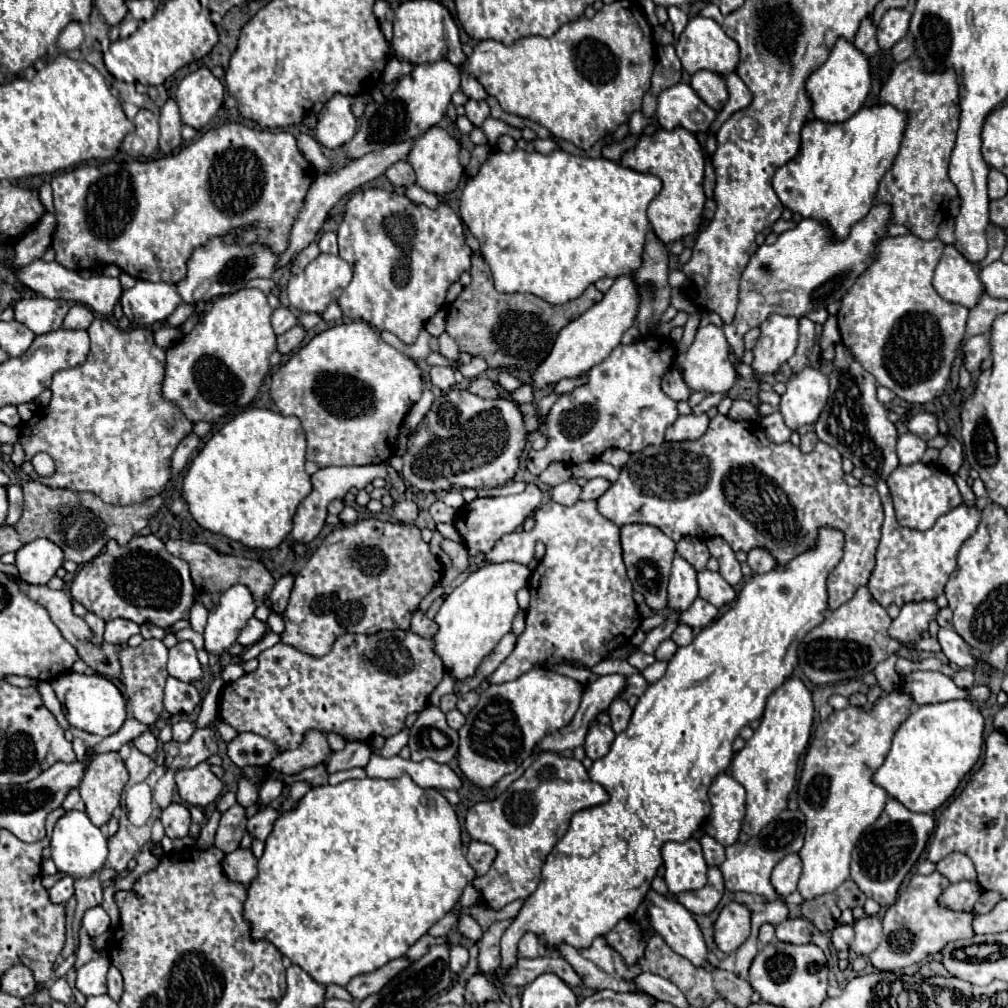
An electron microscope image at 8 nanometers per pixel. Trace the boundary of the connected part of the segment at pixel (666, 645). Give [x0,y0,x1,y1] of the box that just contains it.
[654,640,676,660]

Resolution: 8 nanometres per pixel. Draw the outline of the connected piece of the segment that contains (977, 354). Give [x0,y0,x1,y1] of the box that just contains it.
[964,334,990,374]

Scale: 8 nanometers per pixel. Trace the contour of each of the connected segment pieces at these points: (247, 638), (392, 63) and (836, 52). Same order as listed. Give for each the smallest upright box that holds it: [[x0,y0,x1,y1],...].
[[238,618,266,648],[382,56,416,84],[806,38,870,124]]

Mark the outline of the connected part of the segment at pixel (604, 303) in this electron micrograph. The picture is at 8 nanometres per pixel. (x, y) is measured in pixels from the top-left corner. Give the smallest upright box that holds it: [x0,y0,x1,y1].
[530,276,638,390]

